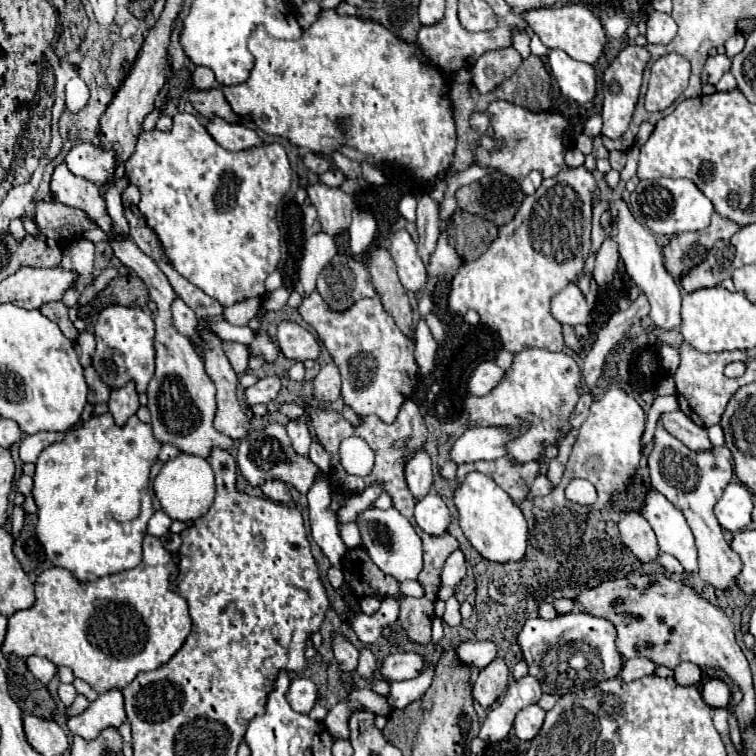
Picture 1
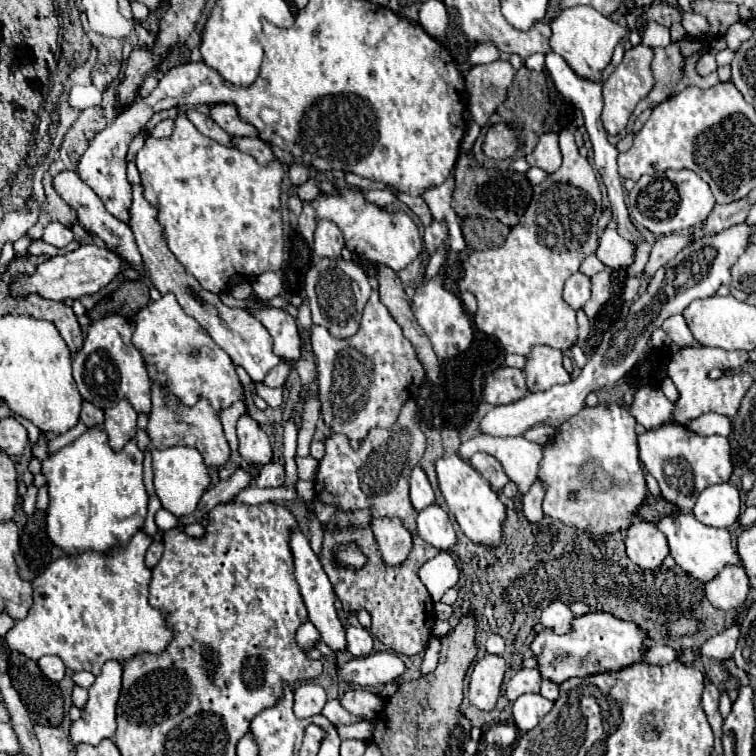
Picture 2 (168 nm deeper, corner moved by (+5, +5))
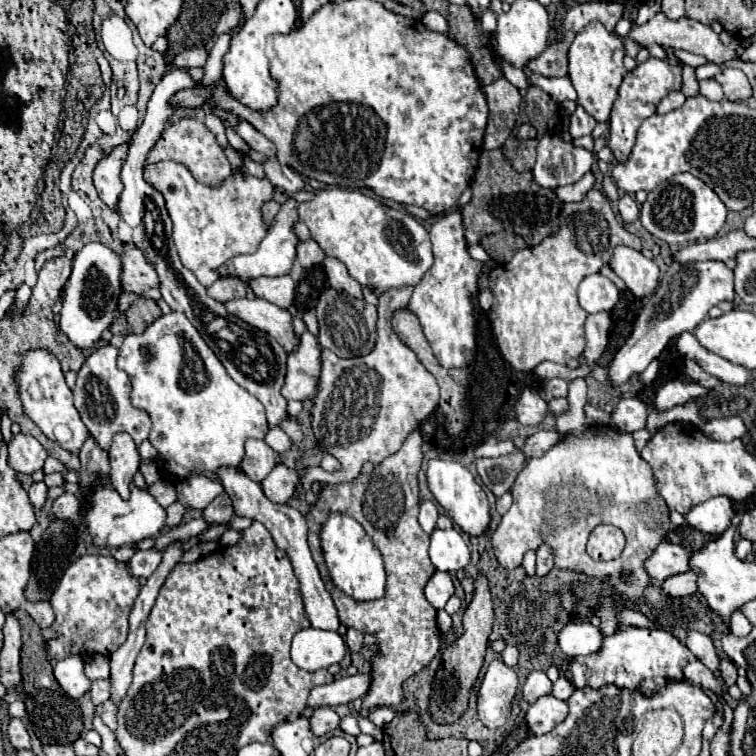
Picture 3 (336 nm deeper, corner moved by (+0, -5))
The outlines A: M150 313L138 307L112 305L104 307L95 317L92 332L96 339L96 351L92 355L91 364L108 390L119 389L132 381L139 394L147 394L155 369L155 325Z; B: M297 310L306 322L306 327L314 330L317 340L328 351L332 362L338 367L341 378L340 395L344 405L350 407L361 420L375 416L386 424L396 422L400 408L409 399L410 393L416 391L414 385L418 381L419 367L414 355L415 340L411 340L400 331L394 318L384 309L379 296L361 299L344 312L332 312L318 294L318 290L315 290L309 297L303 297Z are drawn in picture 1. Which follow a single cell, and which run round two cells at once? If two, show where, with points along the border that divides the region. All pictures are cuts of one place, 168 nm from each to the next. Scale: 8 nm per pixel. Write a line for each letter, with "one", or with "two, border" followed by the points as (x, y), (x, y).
A: one
B: one

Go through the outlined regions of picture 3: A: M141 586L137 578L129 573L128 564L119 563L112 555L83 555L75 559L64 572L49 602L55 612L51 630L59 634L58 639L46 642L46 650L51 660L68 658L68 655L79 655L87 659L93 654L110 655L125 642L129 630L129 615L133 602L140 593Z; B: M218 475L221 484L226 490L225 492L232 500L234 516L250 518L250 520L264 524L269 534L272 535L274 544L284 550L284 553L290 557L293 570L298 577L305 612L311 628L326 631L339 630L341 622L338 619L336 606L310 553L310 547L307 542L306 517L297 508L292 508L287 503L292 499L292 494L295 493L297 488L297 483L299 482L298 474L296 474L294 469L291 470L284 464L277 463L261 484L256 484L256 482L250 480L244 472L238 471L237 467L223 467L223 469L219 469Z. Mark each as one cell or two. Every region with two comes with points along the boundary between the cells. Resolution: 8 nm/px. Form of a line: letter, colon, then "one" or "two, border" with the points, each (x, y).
A: one
B: two, border (261, 484), (261, 490), (271, 501), (286, 503)

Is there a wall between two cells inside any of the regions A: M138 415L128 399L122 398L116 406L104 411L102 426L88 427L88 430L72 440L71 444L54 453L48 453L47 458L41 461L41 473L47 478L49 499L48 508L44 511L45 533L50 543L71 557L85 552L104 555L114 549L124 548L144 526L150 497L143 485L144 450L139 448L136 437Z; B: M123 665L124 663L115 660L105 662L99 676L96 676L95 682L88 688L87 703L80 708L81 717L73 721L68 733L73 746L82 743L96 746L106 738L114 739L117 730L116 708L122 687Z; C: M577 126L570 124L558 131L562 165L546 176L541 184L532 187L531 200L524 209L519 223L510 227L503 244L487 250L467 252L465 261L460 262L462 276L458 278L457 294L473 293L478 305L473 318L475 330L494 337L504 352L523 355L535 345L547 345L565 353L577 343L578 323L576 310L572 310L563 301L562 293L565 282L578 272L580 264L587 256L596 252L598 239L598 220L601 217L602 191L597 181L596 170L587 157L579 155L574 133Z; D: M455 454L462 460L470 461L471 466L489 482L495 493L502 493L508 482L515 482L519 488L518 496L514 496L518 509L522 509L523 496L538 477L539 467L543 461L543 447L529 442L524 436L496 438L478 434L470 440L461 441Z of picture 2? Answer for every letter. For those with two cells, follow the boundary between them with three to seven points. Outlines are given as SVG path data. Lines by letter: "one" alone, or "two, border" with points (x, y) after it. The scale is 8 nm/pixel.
A: two, border (103, 426), (108, 443), (115, 449), (121, 447), (131, 437), (135, 437)
B: one
C: one
D: two, border (470, 460), (477, 451), (482, 450), (490, 453), (501, 464), (510, 481)

